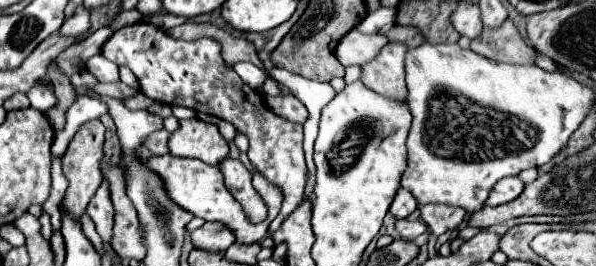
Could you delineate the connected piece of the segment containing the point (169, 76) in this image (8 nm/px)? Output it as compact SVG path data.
M137 21L133 25L121 27L115 31L101 49L101 55L113 61L115 65L129 67L137 81L139 91L153 101L165 105L179 105L195 109L223 121L233 123L249 139L249 159L257 171L283 193L283 207L269 231L275 233L279 225L295 211L303 199L307 167L303 157L303 127L275 115L267 105L261 93L255 93L245 85L239 75L225 67L221 59L221 45L215 39L203 37L197 41L179 41L165 35L163 29Z

